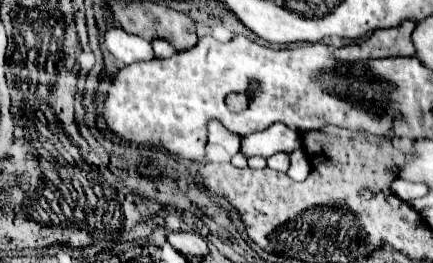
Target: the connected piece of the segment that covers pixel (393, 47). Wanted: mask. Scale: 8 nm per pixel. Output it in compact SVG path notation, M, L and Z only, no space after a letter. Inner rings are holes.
M406 21L400 27L378 29L368 39L332 49L338 61L360 61L360 59L384 59L384 57L410 57L414 55L414 45L410 41L414 21Z

